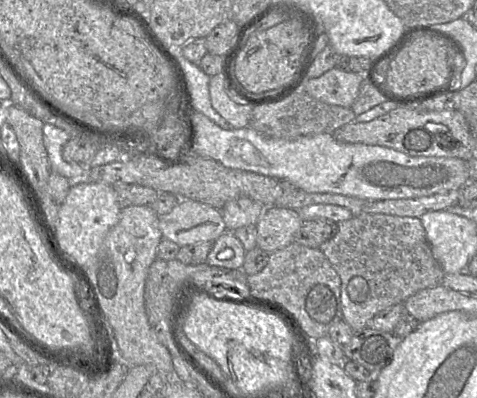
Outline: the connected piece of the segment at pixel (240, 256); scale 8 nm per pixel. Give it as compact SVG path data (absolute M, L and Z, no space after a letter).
M226 230L215 241L212 250L206 258L206 263L226 269L241 269L244 264L246 251L240 240Z

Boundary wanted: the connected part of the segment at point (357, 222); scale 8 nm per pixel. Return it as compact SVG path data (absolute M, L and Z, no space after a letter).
M355 214L351 219L337 223L336 233L319 249L340 276L343 320L353 331L366 328L368 321L378 312L398 303L404 303L416 292L442 285L445 276L432 254L420 218L416 217Z

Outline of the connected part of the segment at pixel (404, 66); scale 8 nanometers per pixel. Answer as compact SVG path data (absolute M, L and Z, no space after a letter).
M417 33L389 63L385 88L392 95L405 98L446 86L451 72L454 71L455 59L455 51L450 42L429 33Z

